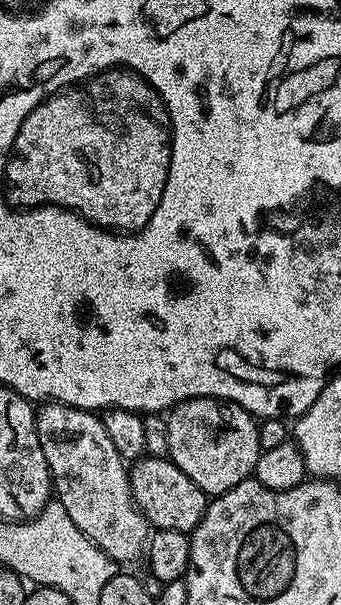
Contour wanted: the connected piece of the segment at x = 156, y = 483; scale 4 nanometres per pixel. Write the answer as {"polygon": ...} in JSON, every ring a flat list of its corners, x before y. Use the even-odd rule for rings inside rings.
{"polygon":[[141,458,131,468,130,476,133,500,155,530,178,529,191,533,202,521,210,496,198,489,198,485,194,485,194,481,190,481,190,477,186,477,186,473,182,473,171,459]]}

